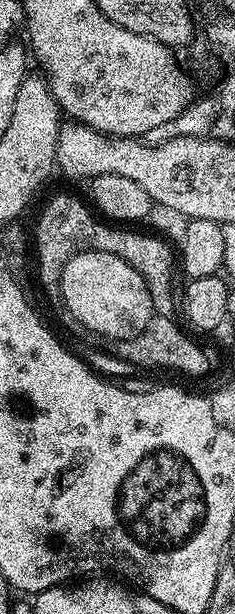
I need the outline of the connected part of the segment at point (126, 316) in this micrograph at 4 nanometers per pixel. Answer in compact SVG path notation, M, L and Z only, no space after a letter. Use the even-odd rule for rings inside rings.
M80 252L66 262L61 278L63 311L81 323L85 333L104 336L108 342L132 339L142 334L154 317L142 274L114 254Z

